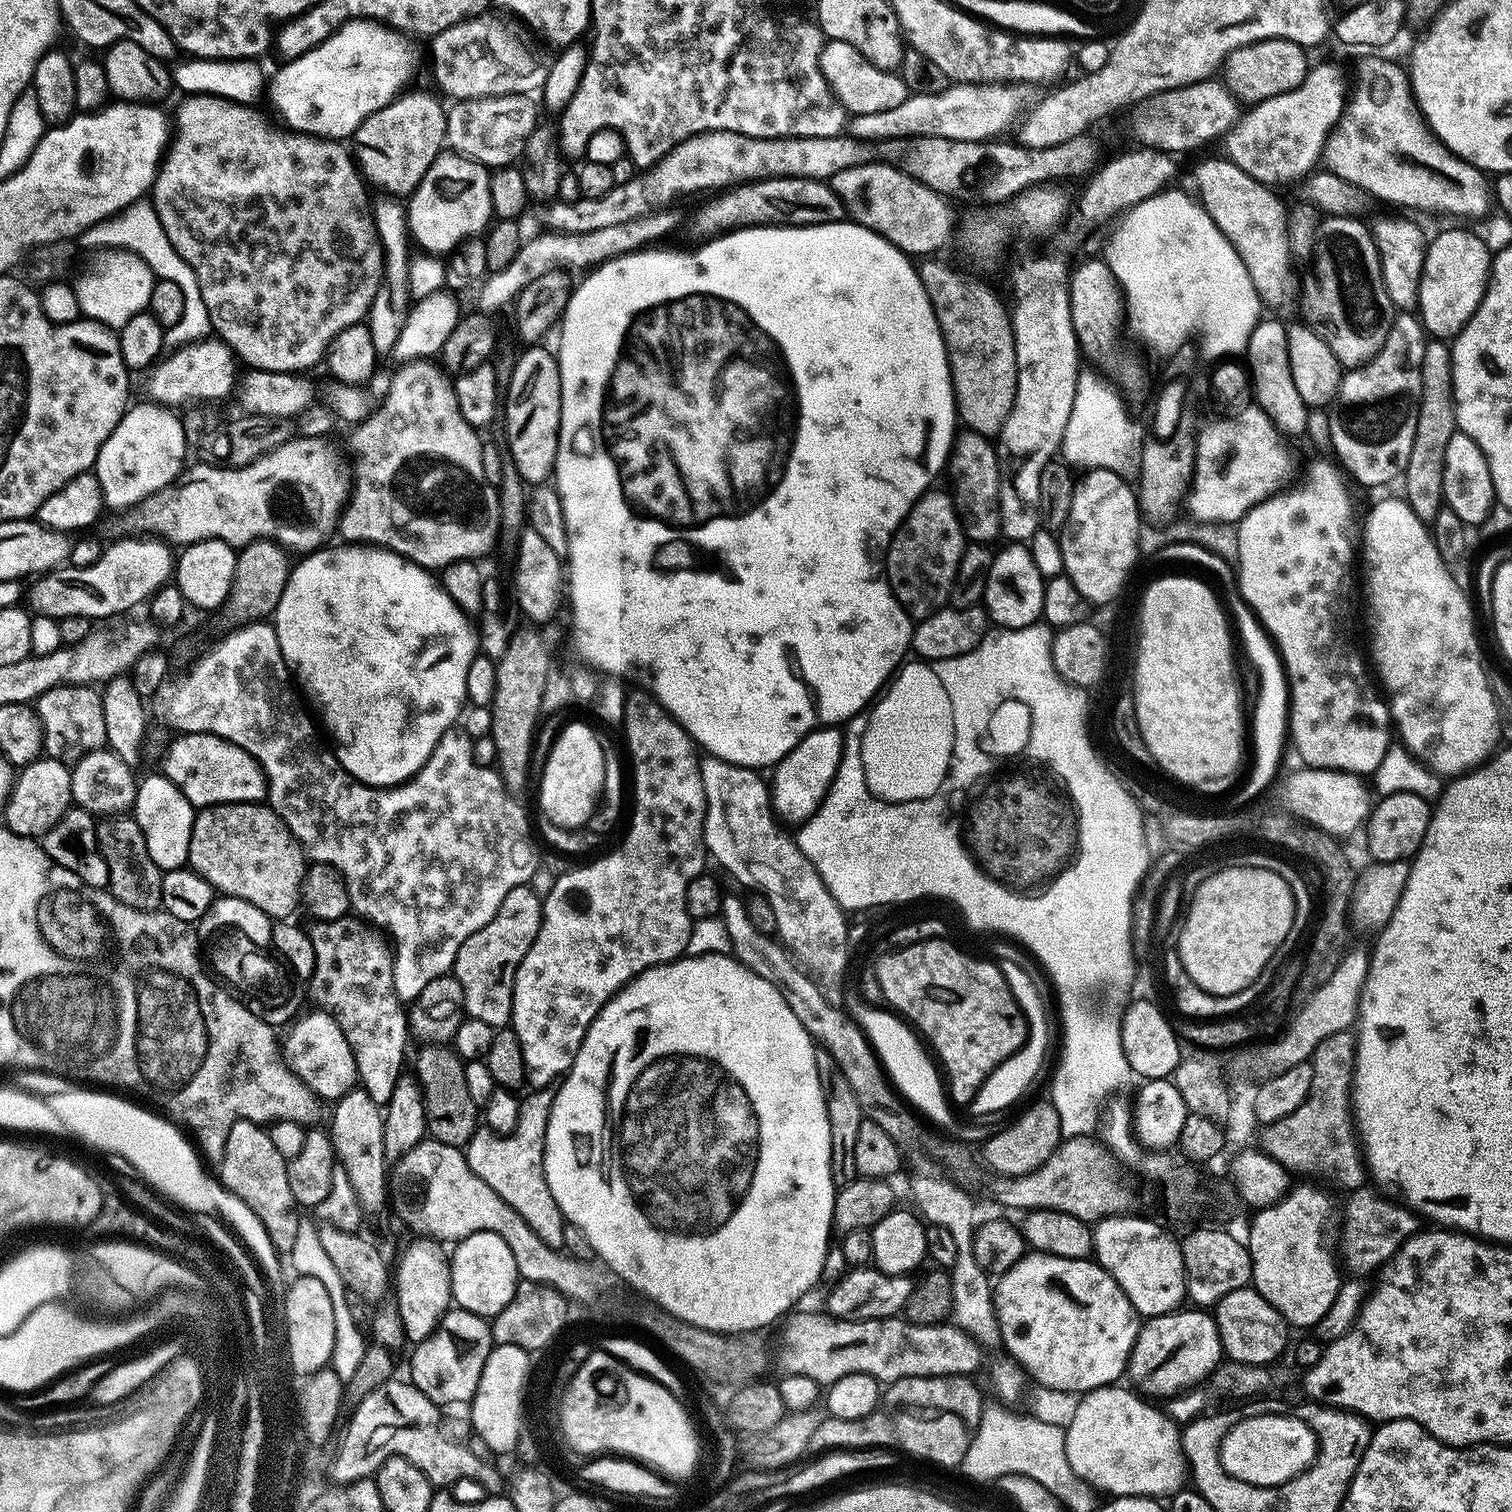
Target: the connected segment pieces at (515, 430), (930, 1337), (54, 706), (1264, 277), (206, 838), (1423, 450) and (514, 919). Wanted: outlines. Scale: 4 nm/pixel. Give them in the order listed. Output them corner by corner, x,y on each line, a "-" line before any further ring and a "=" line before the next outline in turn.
528,346
524,353
516,360
512,368
512,377
507,377
506,391
502,396
502,420
504,416
504,432
513,464
517,467
523,483
528,486
539,486
553,475
560,441
560,362
555,355
552,356
544,346
=
798,1312
791,1317
792,1333
788,1336
792,1347
790,1371
806,1374
822,1386
838,1382
846,1374
870,1374
881,1382
911,1376
968,1376
978,1371
984,1360
985,1349
980,1341
952,1322
913,1324
900,1318
838,1320
816,1312
=
62,685
46,690
34,701
36,717
44,728
43,751
53,760
62,760
71,766
88,752
105,747
106,718
102,714
102,695
95,687
82,685
=
1208,156
1192,172
1195,195
1242,258
1263,301
1280,300
1288,292
1288,212
1273,189
1246,174
1234,161
=
267,803
211,804
210,807
199,809
193,815
187,867
199,872
202,878
206,878
206,882
210,882
210,886
215,888
217,893
246,898
246,902
258,906
258,910
262,910
267,916
288,918
298,908
297,904
290,902
293,902
292,896
300,896
306,857
304,849
294,838
288,824
282,822
280,815
268,807
=
1432,338
1425,343
1422,354
1422,398
1418,410
1418,430
1414,430
1414,447
1410,449
1410,462
1402,477
1403,499
1407,500
1414,514
1418,514
1422,521
1432,522
1444,504
1446,445
1457,430
1452,350
1443,339
=
523,884
514,886
502,906
482,930
474,930
462,950
458,950
456,961
452,963
452,972
462,982
464,991
464,1011
471,1019
486,1022
492,1029
506,1028
512,1022
512,1003
514,1002
514,978
526,950
534,946
542,922
544,905
541,893
536,893
532,886

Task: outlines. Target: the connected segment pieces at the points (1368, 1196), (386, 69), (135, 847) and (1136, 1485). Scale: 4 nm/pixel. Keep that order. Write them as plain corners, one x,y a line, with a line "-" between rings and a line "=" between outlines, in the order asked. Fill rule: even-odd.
1371,1187
1357,1188
1351,1193
1348,1206
1344,1210
1344,1236
1348,1239
1348,1249
1344,1252
1343,1263
1353,1268
1353,1273
1372,1272
1383,1269
1388,1261
1406,1241
1418,1231
1417,1213
1395,1199
1387,1200
1379,1191
1371,1192
=
349,21
329,39
326,43
322,43
314,50
310,50
306,54
302,54
297,60
289,60
281,63
281,68
277,70
273,76
270,76
270,83
266,88
266,96
272,99
274,107
280,111
280,116
289,124
291,131
296,134
303,134
305,136
316,136
325,140
338,140
341,142
355,137
358,126
366,118
370,118
378,110
382,110
397,96
405,91
406,85
404,83
408,80
408,75
412,72
412,48
399,33
393,32
391,29
385,28
383,25
376,24
375,21
=
112,814
101,819
96,825
96,845
100,848
102,858
106,858
107,891
118,898
118,902
126,902
126,906
144,911
155,911
161,907
164,872
156,865
154,858
150,858
150,850
146,850
146,838
135,815
=
1109,1386
1106,1388
1095,1388
1092,1392
1083,1393
1079,1397
1080,1400
1076,1404
1076,1409
1072,1412
1072,1421
1066,1424
1066,1431
1064,1434
1064,1441
1066,1442
1066,1454
1070,1466
1074,1470
1074,1474
1078,1474
1078,1478
1082,1478
1086,1483
1091,1486
1097,1493
1109,1492
1109,1497
1115,1498
1117,1496
1146,1496
1149,1498
1168,1498
1173,1494
1181,1491
1186,1484
1186,1466
1183,1462
1183,1452
1180,1449
1180,1434
1181,1429
1177,1423
1170,1419
1163,1411
1160,1412
1152,1405
1147,1404
1143,1400
1143,1395
1131,1392
1128,1388
1120,1388
1121,1386

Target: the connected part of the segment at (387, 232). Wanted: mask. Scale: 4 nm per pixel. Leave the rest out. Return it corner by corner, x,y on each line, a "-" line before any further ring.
380,194
376,201
371,201
372,221
376,223
378,238
384,248
384,277
378,286
378,294
374,294
374,302
370,306
366,323
370,330
370,338
374,342
377,354
391,354
406,324
407,316
414,301
410,290
410,266
412,260
408,256
410,233
406,208
397,197
391,194

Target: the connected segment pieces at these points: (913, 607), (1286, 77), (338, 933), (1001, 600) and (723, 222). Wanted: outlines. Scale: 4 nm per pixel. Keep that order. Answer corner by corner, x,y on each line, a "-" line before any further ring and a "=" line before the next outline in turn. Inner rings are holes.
929,490
914,502
910,514
898,526
884,554
884,574
900,605
913,621
925,620
949,603
958,562
966,547
964,527
956,513
956,504
947,491
=
1260,40
1257,44
1235,48
1228,54
1223,79
1228,91
1237,101
1259,102
1274,98
1275,95
1294,90
1303,82
1310,69
1308,56
1309,53
1305,49
1289,40
=
360,918
318,920
311,926
313,928
309,927
307,934
310,942
314,942
315,954
314,974
310,981
312,996
320,1003
317,1005
327,1010
338,1022
342,1034
346,1034
346,1042
354,1054
359,1087
370,1094
370,1098
374,1098
376,1104
387,1106
398,1080
405,1071
404,1051
408,1048
408,1040
410,1041
408,1013
396,995
392,977
393,949
386,943
383,935
377,934
=
1012,542
992,557
990,578
986,578
986,590
982,607
993,625
1002,628
1025,628
1043,617
1044,585
1046,578
1034,566
1031,547
=
805,176
765,178
737,187
721,196
724,197
712,201
693,222
692,228
700,238
723,234
737,228
805,228
819,224
838,224
846,216
845,204
831,183
811,180

